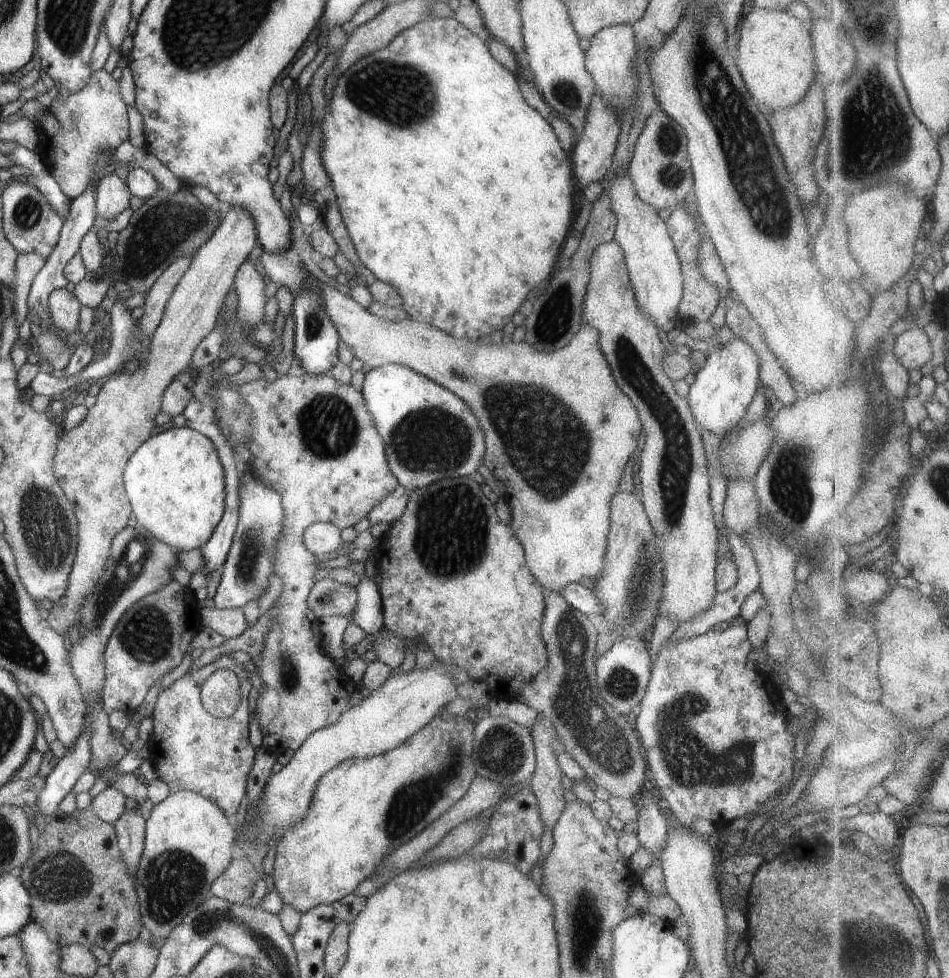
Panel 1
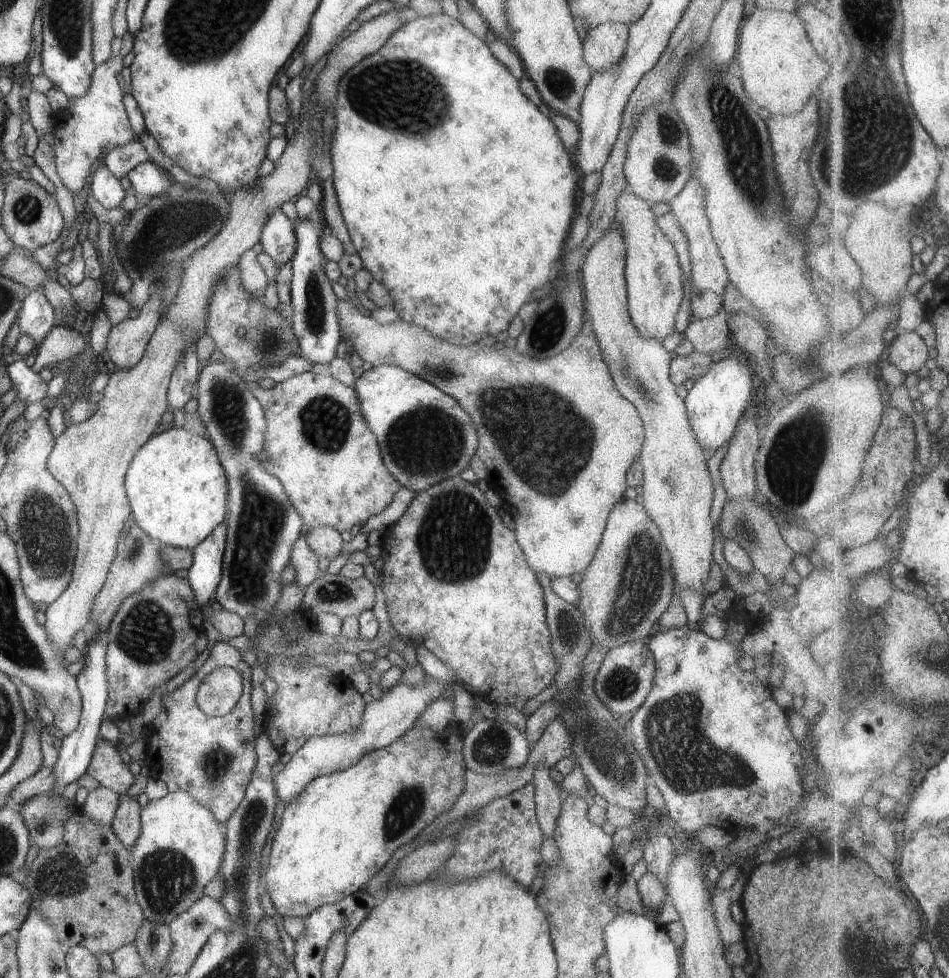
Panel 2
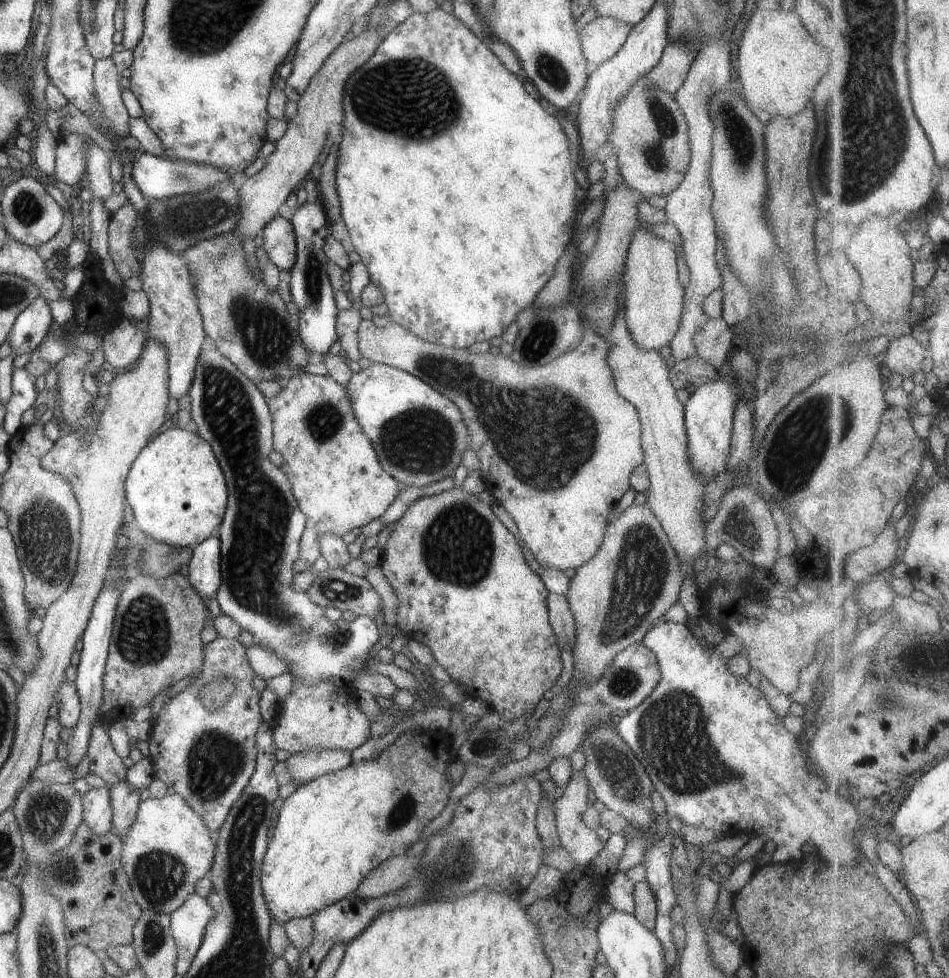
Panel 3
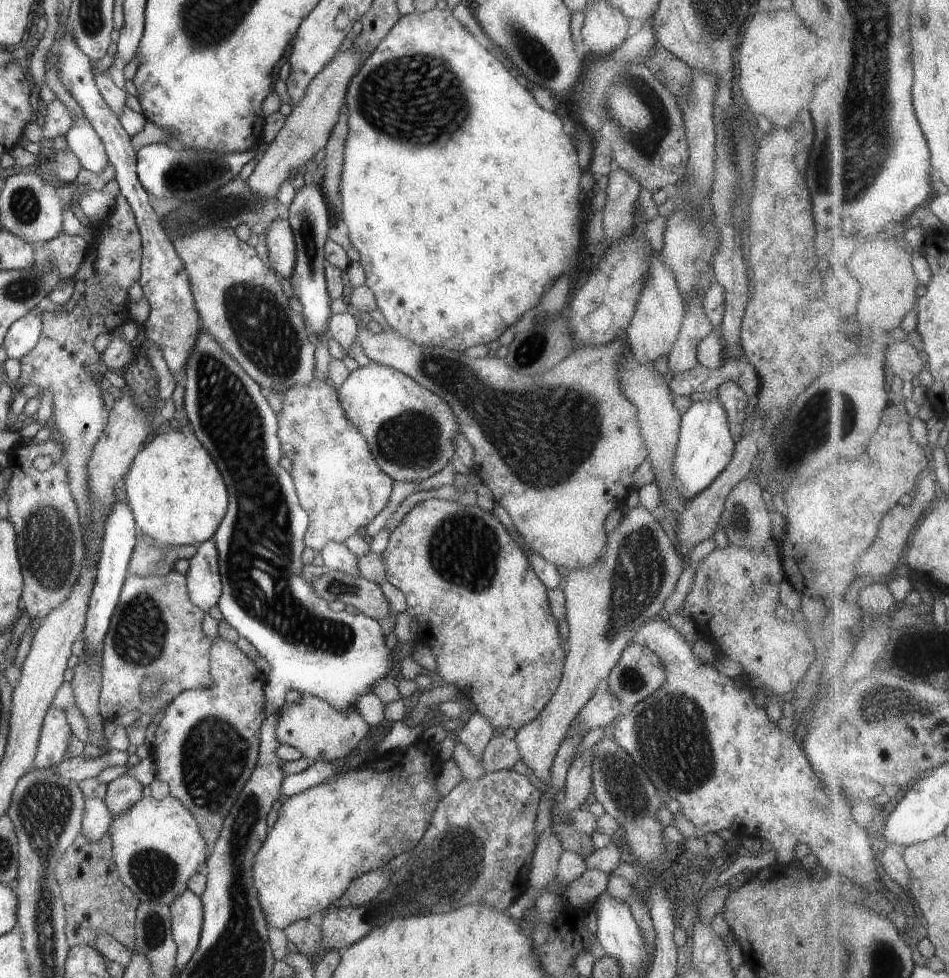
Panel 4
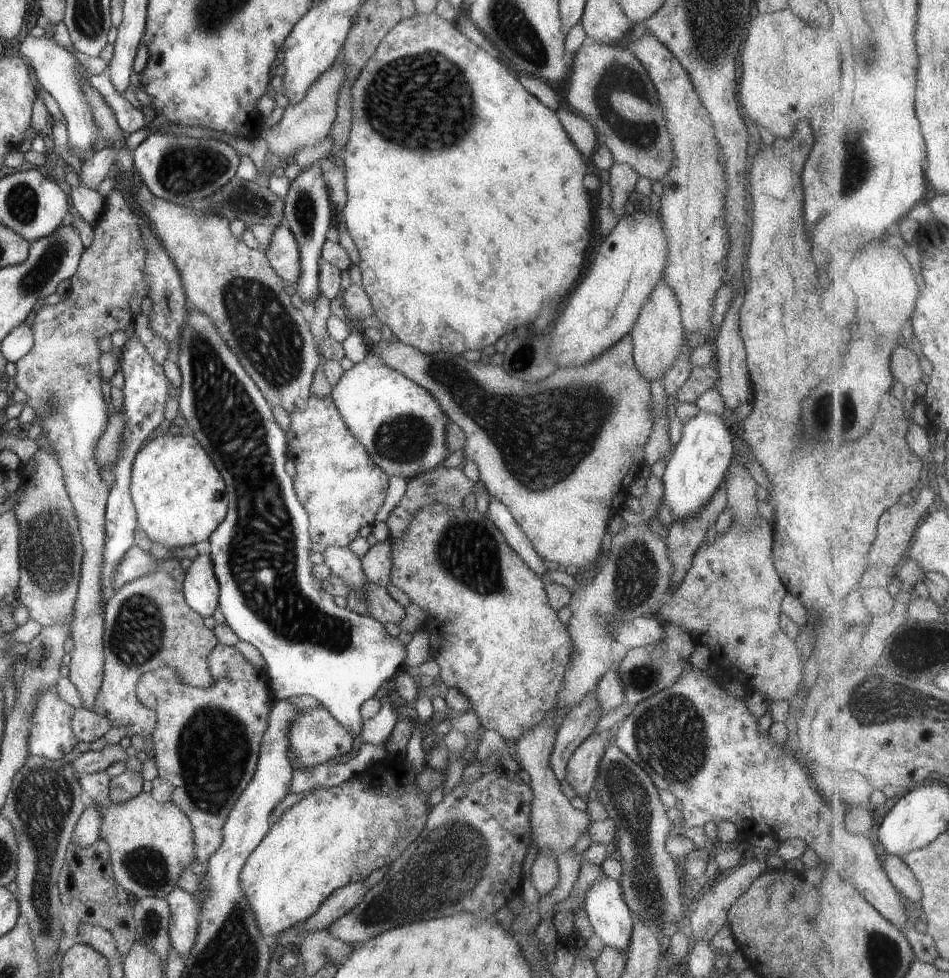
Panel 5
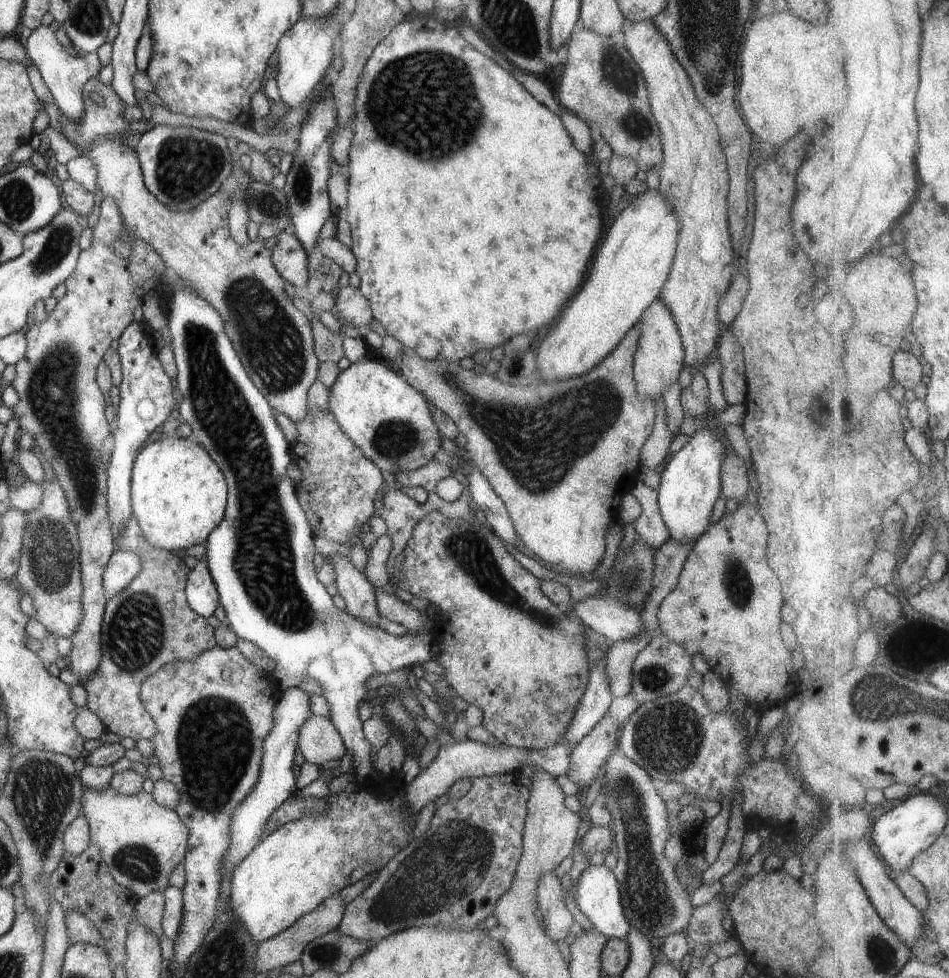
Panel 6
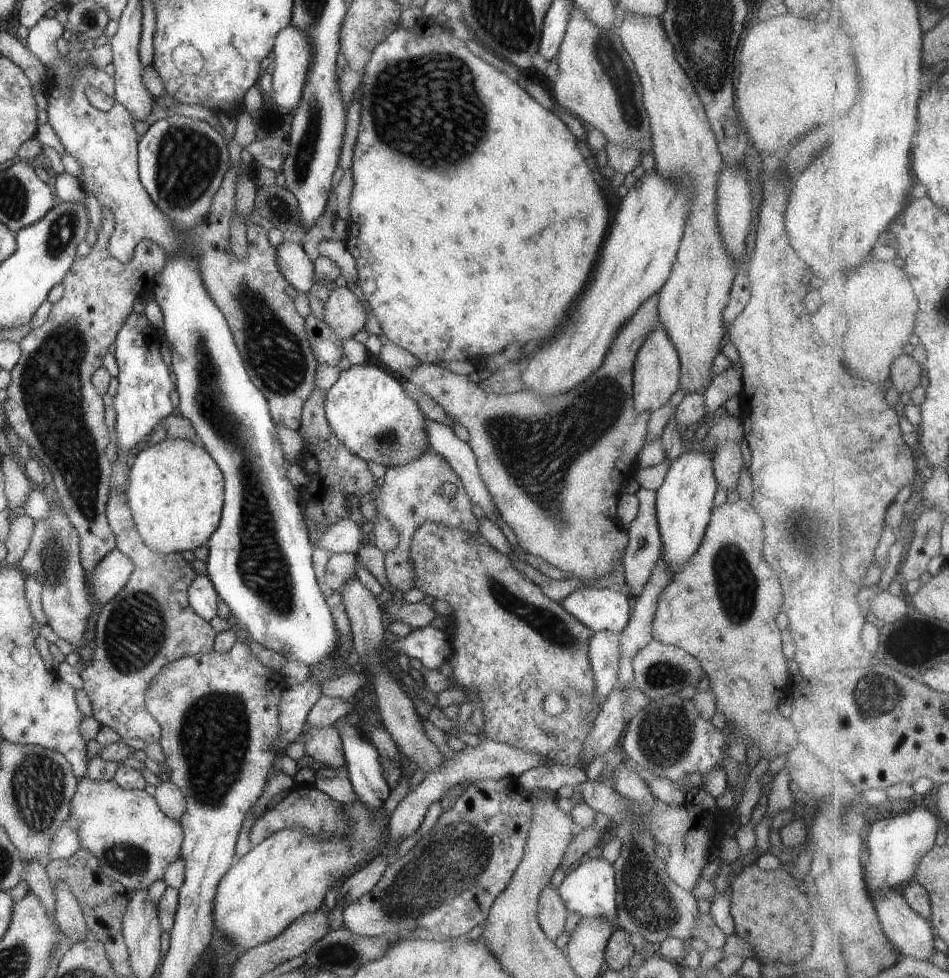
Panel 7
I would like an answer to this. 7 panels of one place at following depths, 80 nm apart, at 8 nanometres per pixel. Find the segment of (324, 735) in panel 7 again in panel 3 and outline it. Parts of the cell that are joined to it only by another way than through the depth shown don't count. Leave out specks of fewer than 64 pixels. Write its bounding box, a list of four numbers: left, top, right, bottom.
[269,678,370,754]

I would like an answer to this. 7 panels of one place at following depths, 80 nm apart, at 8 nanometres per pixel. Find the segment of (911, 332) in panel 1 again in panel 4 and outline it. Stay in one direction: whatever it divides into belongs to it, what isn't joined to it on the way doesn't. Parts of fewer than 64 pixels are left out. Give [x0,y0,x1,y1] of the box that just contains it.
[885,340,927,383]

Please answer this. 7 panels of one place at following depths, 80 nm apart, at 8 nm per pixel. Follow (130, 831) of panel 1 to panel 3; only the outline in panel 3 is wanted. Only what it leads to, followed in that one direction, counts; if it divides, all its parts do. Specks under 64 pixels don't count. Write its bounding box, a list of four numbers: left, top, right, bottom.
[107,779,139,838]

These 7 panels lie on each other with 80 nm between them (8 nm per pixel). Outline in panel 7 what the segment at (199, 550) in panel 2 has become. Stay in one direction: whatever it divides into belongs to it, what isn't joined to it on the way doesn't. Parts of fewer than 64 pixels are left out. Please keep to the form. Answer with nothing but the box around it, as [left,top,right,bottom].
[186,576,217,622]

